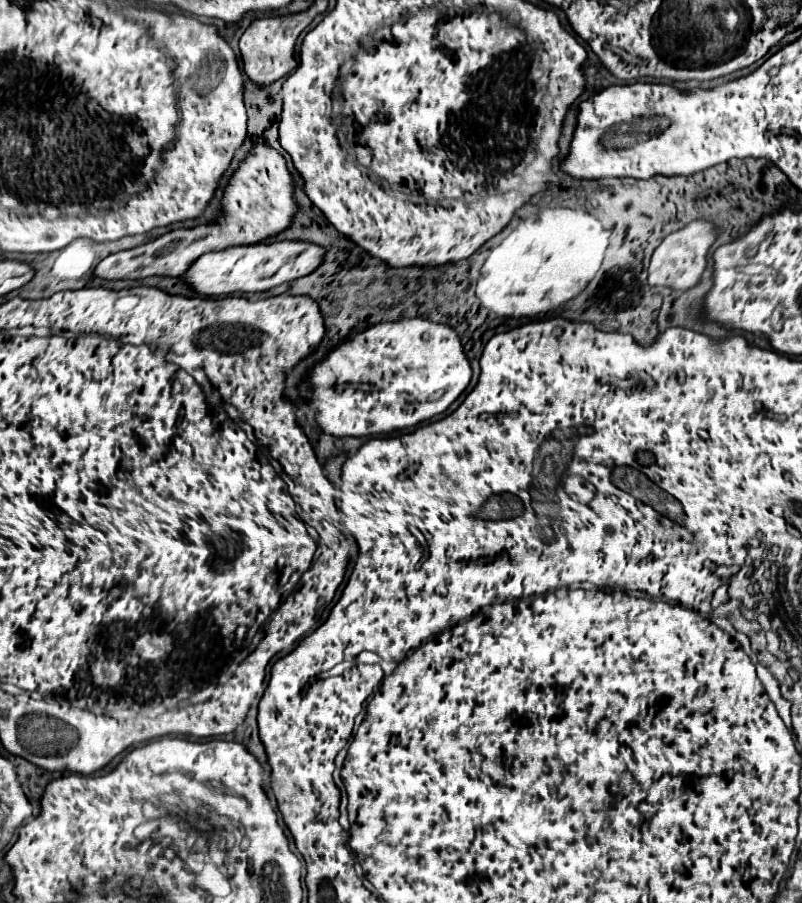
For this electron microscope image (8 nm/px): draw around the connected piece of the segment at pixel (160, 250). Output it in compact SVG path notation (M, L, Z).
M258 141L250 157L240 165L240 169L230 179L222 205L224 213L218 219L218 223L196 229L176 229L154 243L146 243L128 251L108 255L96 265L94 277L98 279L144 279L150 275L178 277L184 275L186 269L198 259L198 255L206 251L258 243L266 237L284 231L296 213L296 201L292 197L292 175L286 169L284 157L278 151L270 149L264 141Z

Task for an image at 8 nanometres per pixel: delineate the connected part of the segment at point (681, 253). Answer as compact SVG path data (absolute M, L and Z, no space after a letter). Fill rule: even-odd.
M692 221L684 229L670 233L652 253L650 267L648 267L648 283L652 287L670 287L670 289L690 289L700 281L700 275L706 267L706 253L708 247L714 243L714 237L718 235L718 229L714 223L704 221Z

